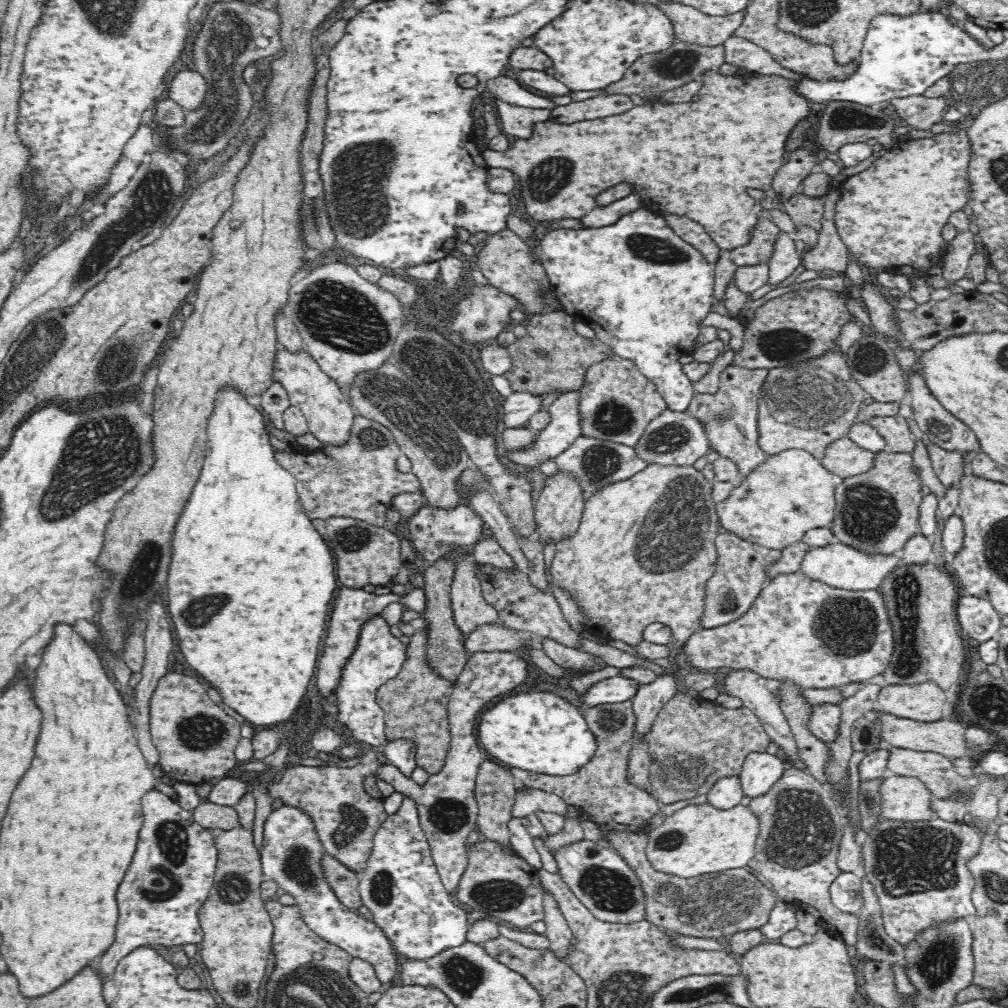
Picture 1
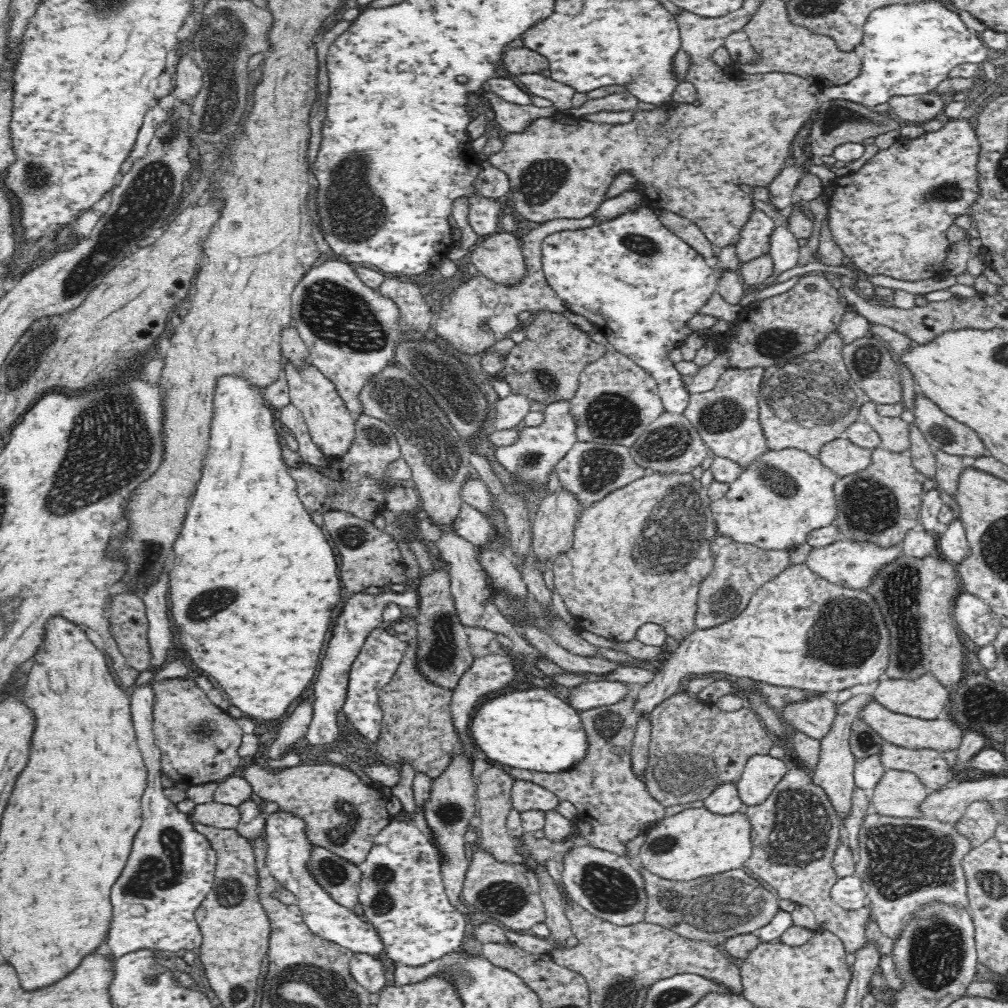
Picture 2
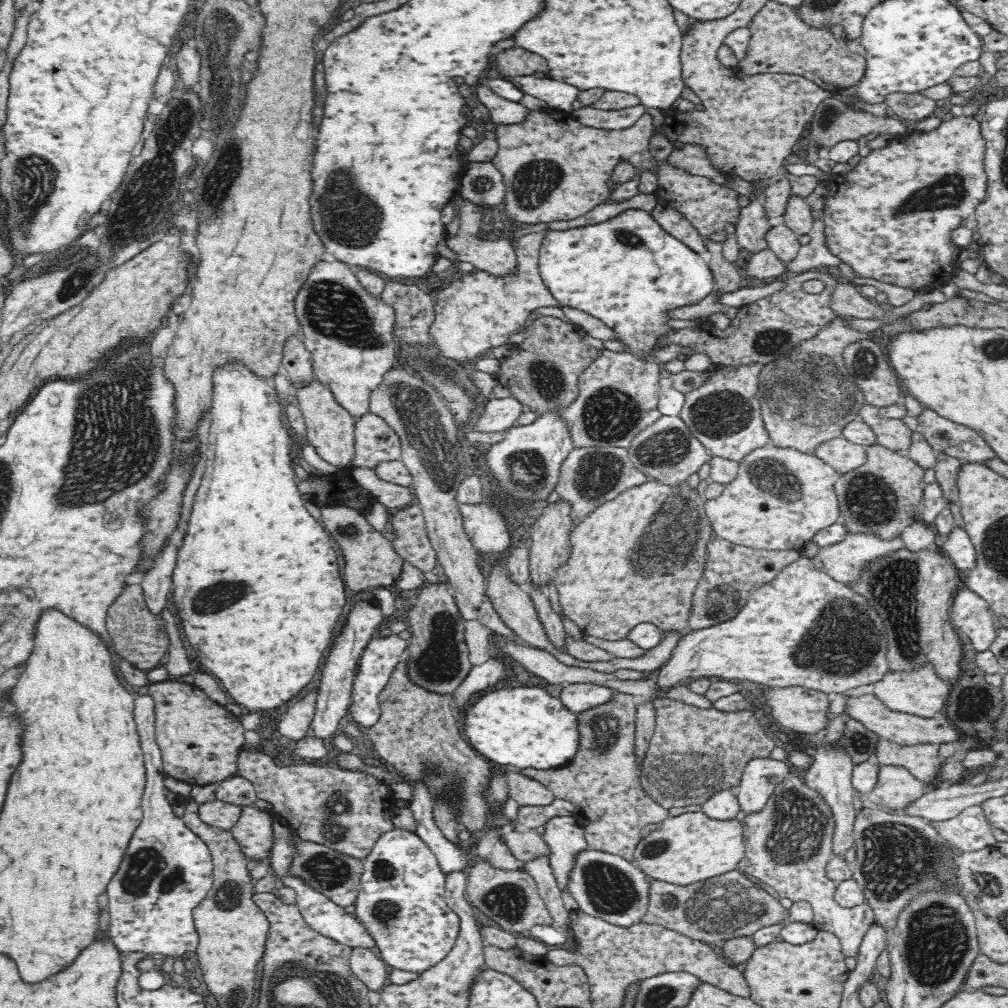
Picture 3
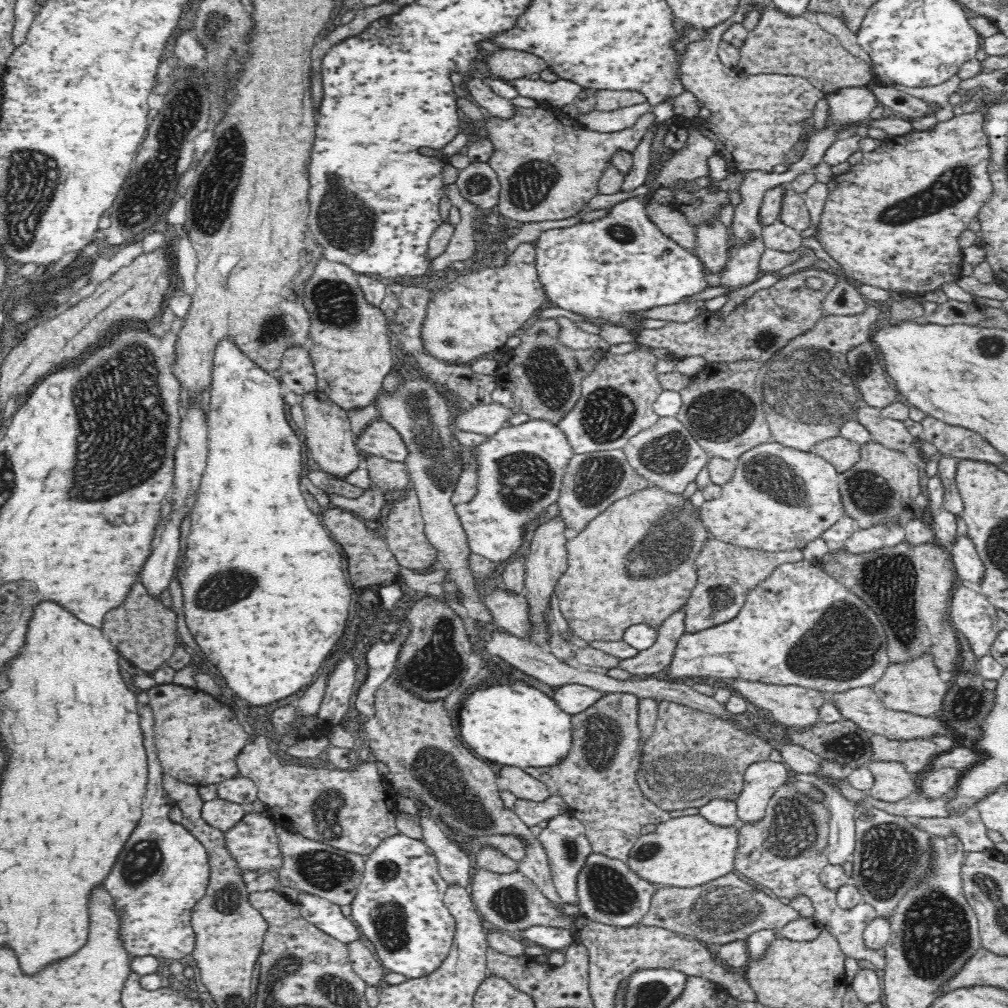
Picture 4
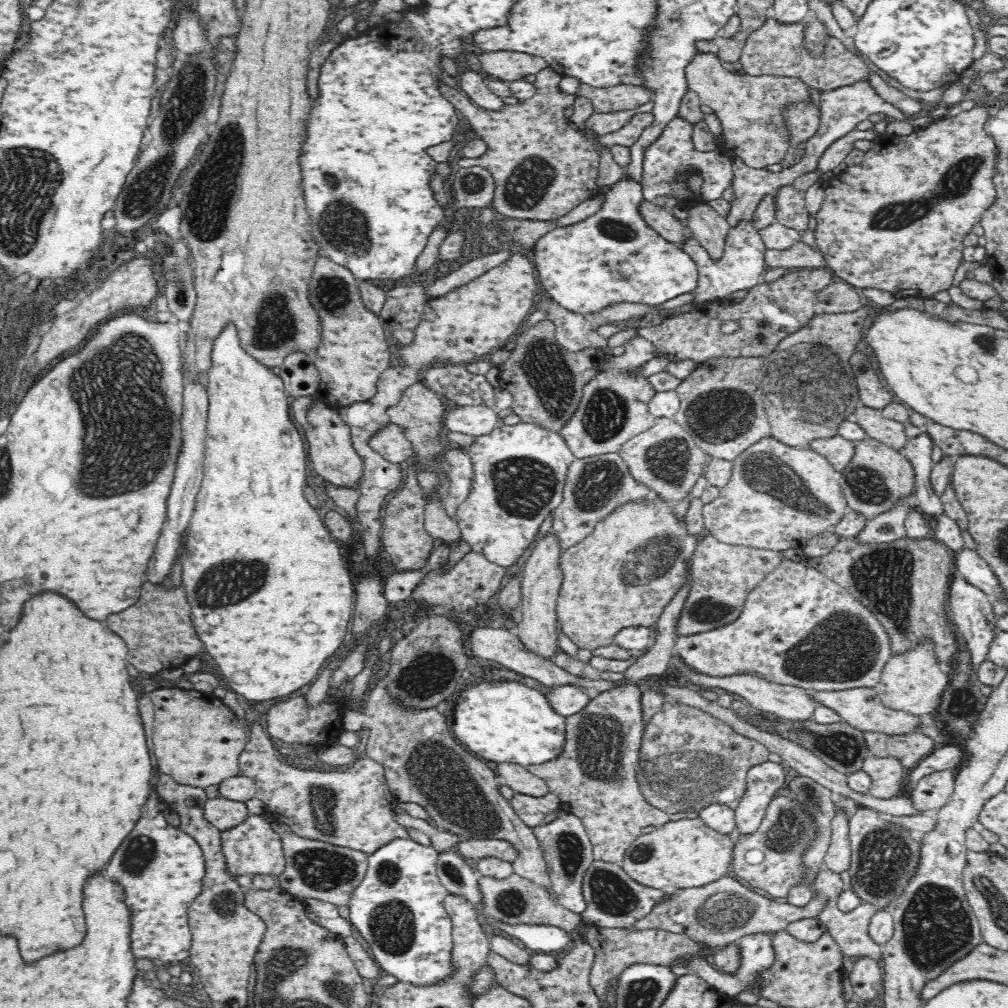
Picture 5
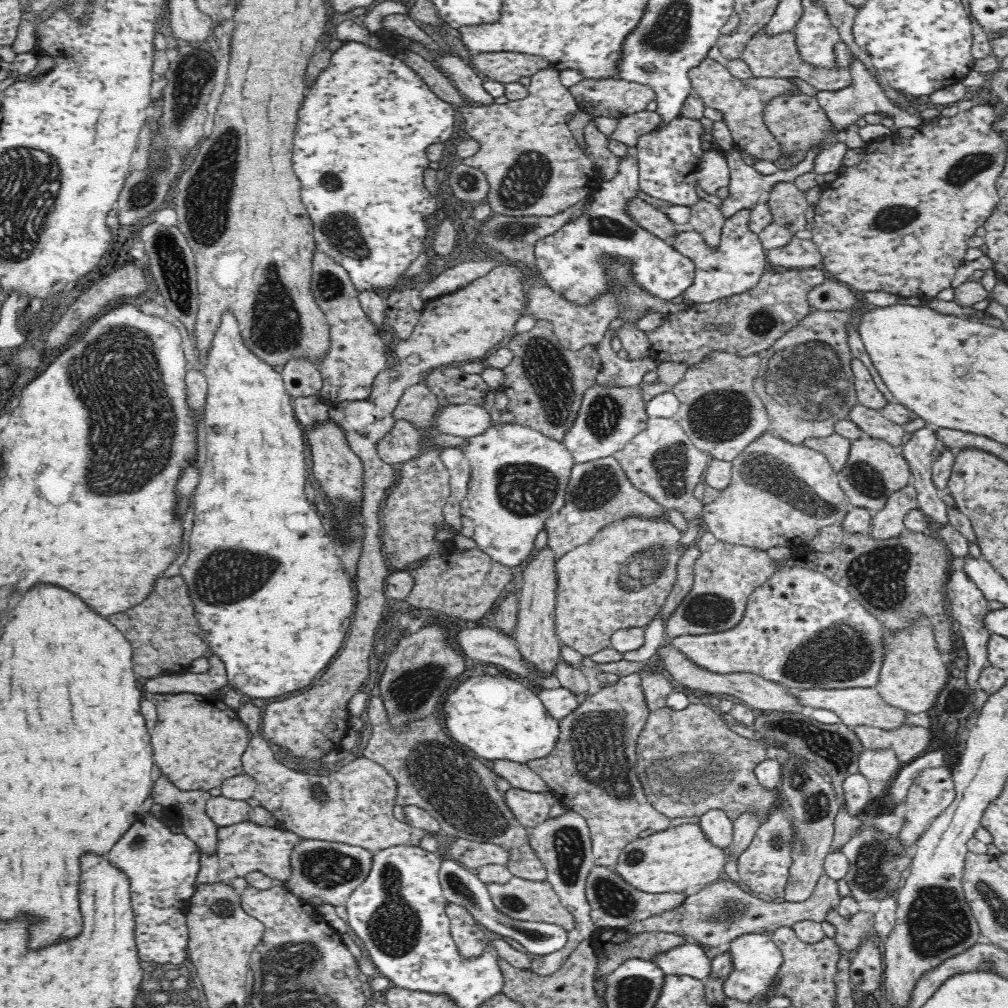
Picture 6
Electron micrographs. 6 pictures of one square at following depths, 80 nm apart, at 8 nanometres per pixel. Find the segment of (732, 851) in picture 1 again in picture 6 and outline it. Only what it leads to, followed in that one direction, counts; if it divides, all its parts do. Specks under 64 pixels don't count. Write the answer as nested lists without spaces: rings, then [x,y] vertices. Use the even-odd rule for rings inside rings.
[[[682,824],[627,844],[610,869],[645,893],[684,893],[716,883],[727,861],[726,850],[712,845],[699,824]]]

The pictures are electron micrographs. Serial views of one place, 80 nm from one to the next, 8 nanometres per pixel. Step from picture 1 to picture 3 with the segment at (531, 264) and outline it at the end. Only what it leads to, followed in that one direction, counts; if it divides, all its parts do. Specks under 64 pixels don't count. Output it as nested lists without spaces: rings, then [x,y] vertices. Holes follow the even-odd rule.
[[[459,191],[454,193],[451,201],[459,207],[458,216],[460,218],[460,226],[457,233],[447,239],[447,248],[454,252],[455,258],[448,259],[439,256],[430,272],[434,272],[434,274],[440,272],[440,274],[443,274],[455,259],[458,262],[470,262],[470,264],[473,264],[475,270],[485,270],[496,276],[505,276],[504,274],[514,272],[516,270],[516,255],[514,255],[514,245],[509,240],[494,240],[490,242],[479,240],[478,233],[480,231],[484,208],[468,200],[468,198],[464,198],[460,195]]]

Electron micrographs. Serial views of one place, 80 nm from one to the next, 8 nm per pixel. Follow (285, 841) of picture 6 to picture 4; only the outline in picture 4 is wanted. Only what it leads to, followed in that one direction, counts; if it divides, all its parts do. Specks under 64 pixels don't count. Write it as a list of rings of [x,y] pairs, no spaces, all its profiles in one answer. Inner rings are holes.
[[[247,812],[238,824],[224,833],[224,839],[228,853],[242,872],[278,872],[283,865],[283,855],[278,837],[273,831],[273,822],[265,812]]]

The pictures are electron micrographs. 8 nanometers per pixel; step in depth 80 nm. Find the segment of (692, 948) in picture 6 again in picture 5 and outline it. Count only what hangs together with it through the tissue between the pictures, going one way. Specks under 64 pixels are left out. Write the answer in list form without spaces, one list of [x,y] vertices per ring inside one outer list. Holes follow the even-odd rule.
[[[756,933],[753,935],[742,936],[736,942],[738,947],[738,954],[740,955],[740,964],[734,973],[724,974],[719,970],[713,968],[713,966],[707,961],[706,956],[700,956],[700,954],[694,954],[690,960],[687,960],[689,956],[684,958],[678,958],[674,960],[674,964],[668,964],[666,967],[670,967],[670,971],[674,975],[696,975],[706,983],[724,993],[730,998],[738,996],[741,992],[746,991],[758,991],[761,974],[767,971],[775,963],[775,950],[773,949],[773,939],[766,933]]]

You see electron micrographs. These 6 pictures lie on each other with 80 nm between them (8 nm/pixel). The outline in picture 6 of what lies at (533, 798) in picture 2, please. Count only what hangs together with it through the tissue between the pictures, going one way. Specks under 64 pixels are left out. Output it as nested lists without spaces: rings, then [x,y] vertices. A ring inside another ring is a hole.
[[[494,760],[493,762],[492,771],[508,780],[514,788],[544,793],[548,790],[544,780],[539,778],[526,763],[514,763],[512,760]]]

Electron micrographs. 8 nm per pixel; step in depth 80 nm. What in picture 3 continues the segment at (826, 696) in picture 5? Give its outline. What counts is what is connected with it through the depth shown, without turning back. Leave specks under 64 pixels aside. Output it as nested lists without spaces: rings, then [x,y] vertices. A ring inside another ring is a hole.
[[[860,694],[860,696],[847,696],[844,711],[851,719],[862,723],[868,730],[879,737],[896,744],[944,744],[958,740],[958,732],[948,724],[946,716],[937,715],[930,718],[922,718],[906,712],[896,712],[886,707],[874,694]]]

